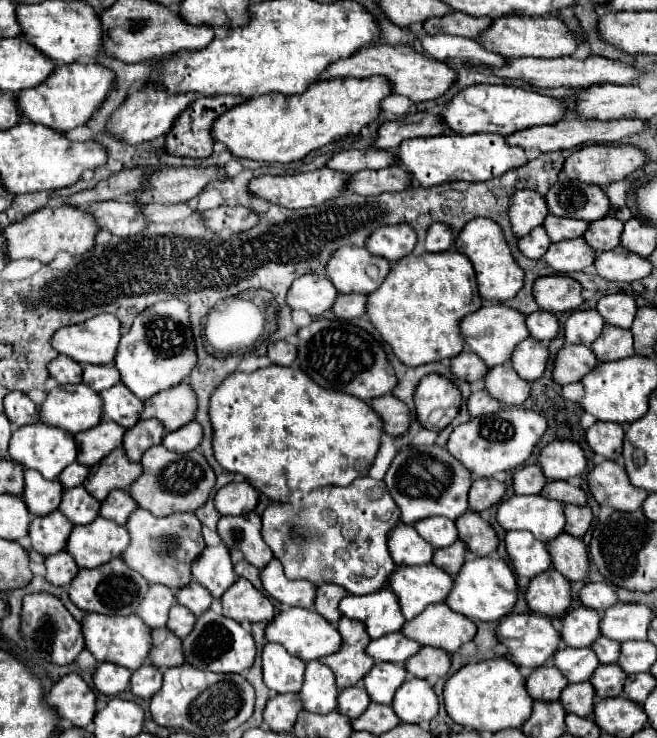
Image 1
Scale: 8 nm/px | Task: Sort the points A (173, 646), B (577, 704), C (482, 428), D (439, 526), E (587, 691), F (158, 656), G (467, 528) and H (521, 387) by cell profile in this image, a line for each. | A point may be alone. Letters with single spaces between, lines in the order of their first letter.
A F
B E
C
D
G
H

